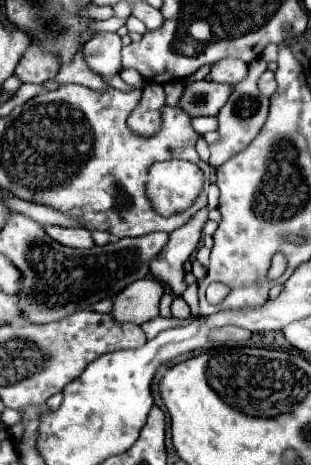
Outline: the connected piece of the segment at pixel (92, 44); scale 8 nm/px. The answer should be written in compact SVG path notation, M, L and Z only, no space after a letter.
M96 33L84 45L84 61L100 77L110 77L120 73L120 49L118 33Z

